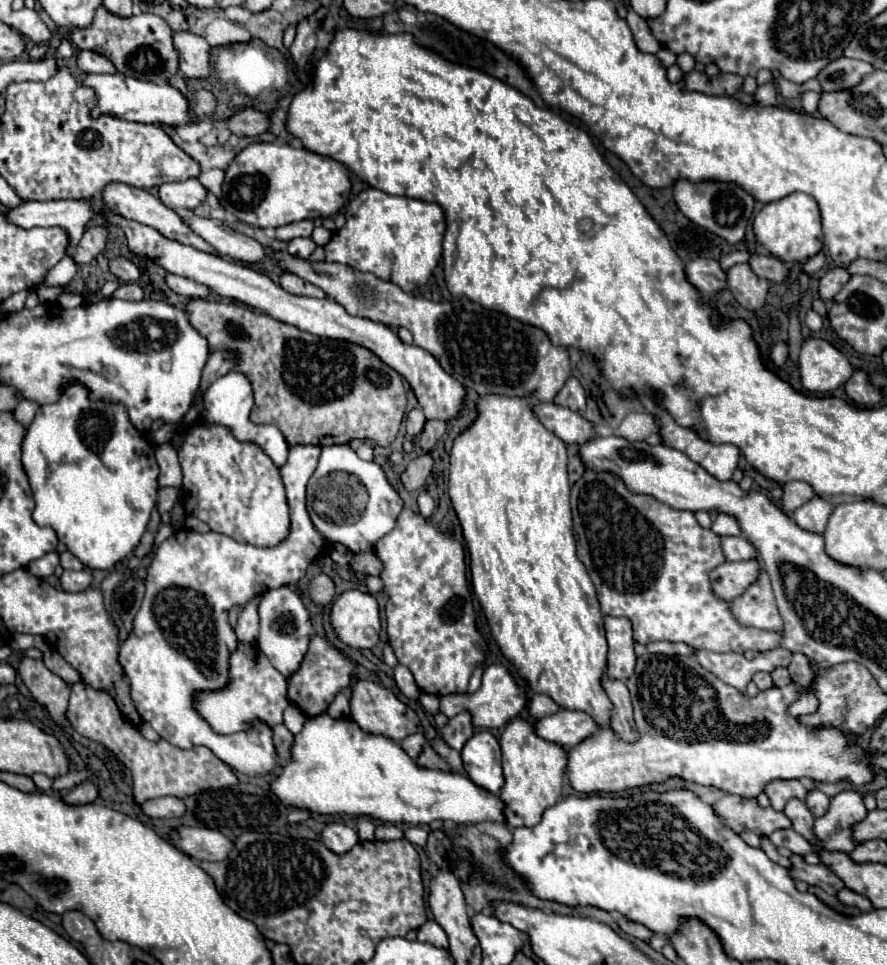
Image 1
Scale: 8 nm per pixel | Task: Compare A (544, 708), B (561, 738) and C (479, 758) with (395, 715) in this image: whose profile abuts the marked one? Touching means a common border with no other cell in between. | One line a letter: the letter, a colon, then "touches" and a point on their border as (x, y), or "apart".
A: apart
B: apart
C: apart

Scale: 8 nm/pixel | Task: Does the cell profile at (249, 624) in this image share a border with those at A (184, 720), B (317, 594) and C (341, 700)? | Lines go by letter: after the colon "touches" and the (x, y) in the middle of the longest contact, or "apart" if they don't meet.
A: touches (250, 599)
B: apart
C: apart

